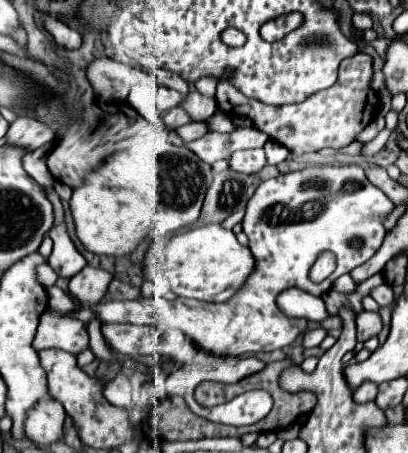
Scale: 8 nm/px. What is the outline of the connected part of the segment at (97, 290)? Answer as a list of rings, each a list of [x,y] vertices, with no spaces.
[[[85,267],[81,269],[75,277],[71,277],[69,281],[69,293],[81,303],[81,305],[93,305],[99,303],[105,293],[107,287],[111,283],[113,275],[101,267]]]

